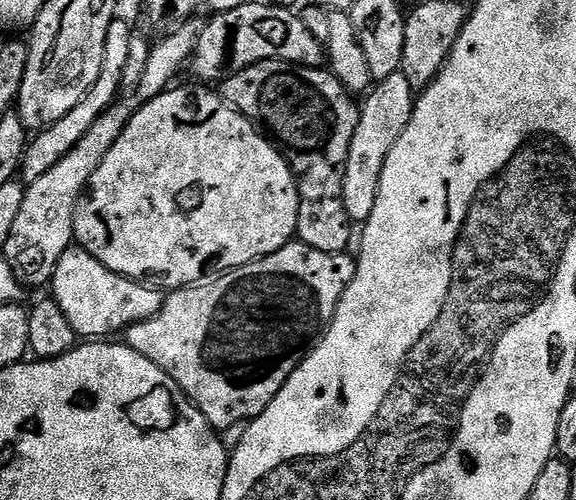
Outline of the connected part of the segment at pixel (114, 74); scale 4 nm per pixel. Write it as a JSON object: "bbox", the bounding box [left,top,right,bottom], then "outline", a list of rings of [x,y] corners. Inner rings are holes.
{"bbox":[21,17,132,184],"outline":[[[116,17],[111,22],[109,33],[105,37],[105,57],[101,65],[101,73],[95,84],[89,89],[89,93],[73,110],[65,113],[65,117],[61,117],[61,121],[49,125],[28,142],[27,149],[23,152],[23,162],[21,164],[21,179],[24,184],[33,183],[39,177],[48,173],[49,169],[52,169],[53,165],[61,161],[73,149],[77,141],[84,137],[89,127],[105,113],[107,108],[116,102],[119,95],[117,93],[121,91],[122,73],[129,54],[129,39],[132,30],[132,24],[122,23],[122,18]]]}

